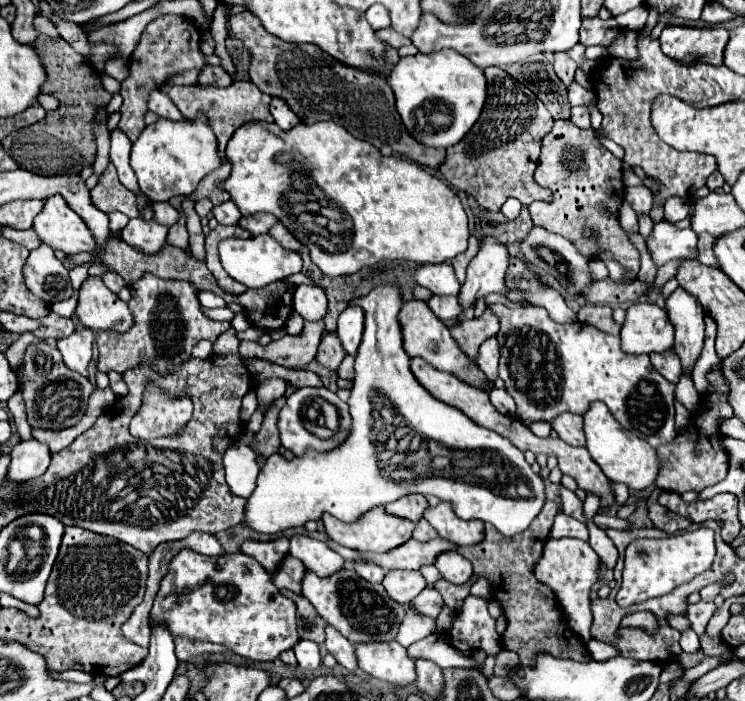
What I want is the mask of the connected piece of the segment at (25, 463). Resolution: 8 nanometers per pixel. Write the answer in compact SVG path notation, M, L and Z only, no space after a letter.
M35 438L21 440L19 444L15 444L11 452L11 464L7 476L13 482L33 480L41 476L41 472L45 472L49 462L51 462L51 454L45 444L37 442Z

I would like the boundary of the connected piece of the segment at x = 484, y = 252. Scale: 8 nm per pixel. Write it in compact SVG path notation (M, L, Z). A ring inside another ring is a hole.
M485 236L481 240L477 256L467 266L467 280L459 294L463 310L469 310L471 304L485 294L493 292L505 294L505 286L501 284L501 280L507 268L509 268L507 246L493 236Z

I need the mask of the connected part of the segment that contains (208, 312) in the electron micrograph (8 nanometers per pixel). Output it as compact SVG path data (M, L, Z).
M201 306L201 312L209 318L209 320L231 320L233 318L233 312L229 308L203 308Z

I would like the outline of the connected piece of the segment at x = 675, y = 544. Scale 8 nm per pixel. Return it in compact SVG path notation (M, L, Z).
M695 528L661 539L635 540L625 551L623 579L616 595L619 606L626 608L635 602L643 602L655 596L663 596L683 584L685 580L693 580L693 576L705 572L715 558L713 530Z

